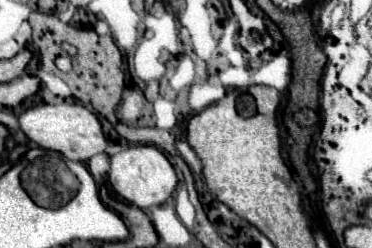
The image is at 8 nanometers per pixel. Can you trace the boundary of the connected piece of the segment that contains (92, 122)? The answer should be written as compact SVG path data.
M62 103L62 105L38 105L20 115L20 129L24 135L42 149L58 151L72 161L88 161L90 157L106 149L106 139L100 127L100 121L80 103Z

